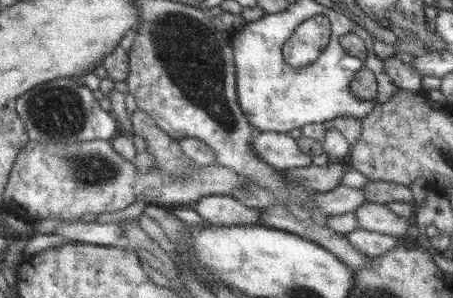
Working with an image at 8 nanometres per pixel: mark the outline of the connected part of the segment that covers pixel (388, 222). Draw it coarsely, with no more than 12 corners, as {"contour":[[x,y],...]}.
{"contour":[[385,204],[355,209],[357,225],[399,238],[415,224]]}

